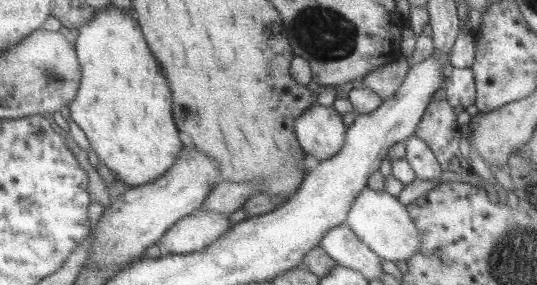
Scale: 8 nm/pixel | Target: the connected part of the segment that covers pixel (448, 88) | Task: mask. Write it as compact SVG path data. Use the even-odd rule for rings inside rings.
M451 68L444 84L447 102L451 106L465 108L475 104L477 89L475 89L475 79L471 68Z

